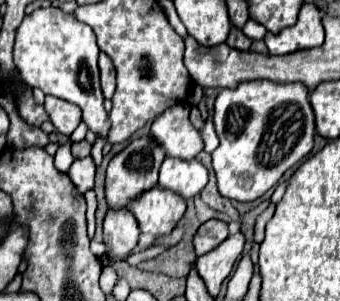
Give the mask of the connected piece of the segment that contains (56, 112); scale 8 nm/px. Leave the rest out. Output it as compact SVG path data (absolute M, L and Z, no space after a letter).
M46 96L46 102L44 102L44 108L50 116L50 122L56 126L58 132L62 132L64 136L72 134L74 128L80 124L82 120L82 112L78 106L70 104L70 102L64 102L60 98L54 98L54 96Z

